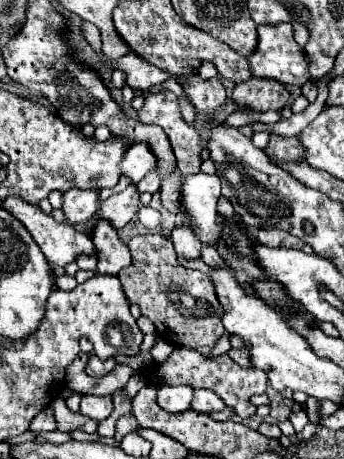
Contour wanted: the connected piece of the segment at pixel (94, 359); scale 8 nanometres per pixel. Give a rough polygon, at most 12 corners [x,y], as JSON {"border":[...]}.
{"border":[[96,354],[88,358],[86,374],[92,378],[108,374],[114,358],[100,360]]}

